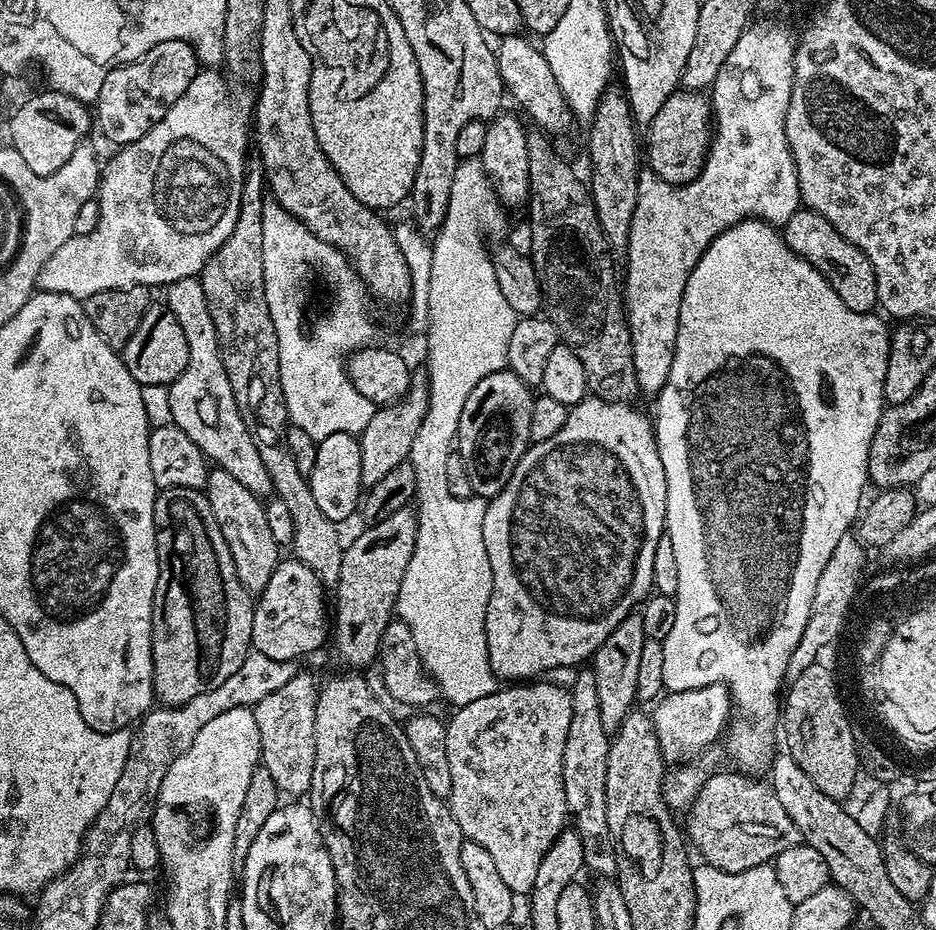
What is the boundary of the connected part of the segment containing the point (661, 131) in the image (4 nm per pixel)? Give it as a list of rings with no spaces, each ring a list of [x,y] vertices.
[[[677,90],[666,102],[662,110],[647,121],[648,144],[646,140],[646,164],[653,173],[671,184],[688,184],[701,170],[708,159],[714,135],[714,113],[711,99],[700,90]]]

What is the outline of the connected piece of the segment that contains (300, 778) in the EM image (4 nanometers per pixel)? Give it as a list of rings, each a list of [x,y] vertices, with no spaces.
[[[304,670],[297,671],[286,686],[266,694],[252,708],[258,722],[260,739],[260,764],[270,772],[279,791],[288,798],[300,798],[311,793],[314,778],[314,754],[316,753],[316,698],[318,680]]]

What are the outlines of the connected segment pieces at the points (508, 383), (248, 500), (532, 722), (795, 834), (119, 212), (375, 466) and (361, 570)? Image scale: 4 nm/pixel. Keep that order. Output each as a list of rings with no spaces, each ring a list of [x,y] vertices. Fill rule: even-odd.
[[[507,370],[482,378],[482,382],[478,382],[478,386],[474,386],[470,398],[466,398],[466,406],[462,409],[462,422],[458,422],[456,444],[462,462],[466,466],[466,474],[470,474],[470,486],[475,495],[485,498],[497,496],[506,486],[506,482],[510,482],[510,478],[514,474],[514,466],[518,466],[522,454],[532,443],[530,414],[532,413],[533,399],[534,392],[530,385],[522,382],[522,378],[518,378],[518,374]]]
[[[217,467],[209,471],[208,481],[202,491],[210,502],[210,510],[214,510],[214,522],[218,522],[222,538],[226,538],[226,546],[230,546],[238,582],[242,582],[247,592],[259,594],[266,582],[270,582],[270,574],[274,574],[282,559],[282,545],[274,542],[274,534],[270,534],[270,522],[266,522],[265,501],[246,490],[238,478]]]
[[[516,682],[511,686],[501,687],[494,694],[486,694],[486,698],[478,698],[466,706],[456,708],[452,717],[447,717],[446,723],[446,755],[450,761],[450,794],[446,801],[452,817],[458,822],[465,840],[478,842],[478,846],[484,847],[494,858],[498,875],[502,877],[506,886],[510,886],[513,894],[531,893],[534,886],[534,878],[538,875],[538,866],[550,850],[554,838],[558,838],[560,832],[565,831],[566,821],[569,819],[566,806],[566,790],[562,782],[562,754],[566,754],[566,734],[570,734],[570,718],[572,717],[572,694],[565,685],[545,682]]]
[[[713,771],[702,786],[702,790],[698,790],[692,805],[686,810],[686,817],[688,816],[686,836],[691,847],[693,849],[696,847],[704,855],[703,863],[710,864],[713,868],[721,868],[724,872],[745,872],[759,864],[775,861],[776,856],[782,854],[782,850],[786,850],[792,844],[801,843],[802,840],[800,828],[794,826],[790,814],[786,814],[782,802],[778,802],[778,794],[774,794],[771,783],[764,781],[763,784],[755,775],[735,771],[716,773]]]
[[[220,70],[197,71],[190,86],[186,86],[186,94],[182,94],[182,98],[178,98],[178,102],[174,102],[174,106],[170,106],[170,110],[166,110],[162,122],[158,122],[149,132],[142,134],[142,138],[138,138],[138,142],[130,142],[113,151],[116,153],[109,160],[106,160],[102,168],[98,189],[100,202],[98,226],[94,226],[94,230],[88,236],[74,235],[70,237],[61,249],[50,258],[50,262],[46,262],[46,266],[42,266],[42,274],[38,274],[38,282],[36,283],[37,289],[41,293],[70,296],[73,301],[83,302],[86,298],[90,298],[90,294],[98,294],[102,290],[129,288],[130,286],[142,286],[152,290],[155,289],[155,284],[167,286],[182,278],[199,277],[200,271],[204,269],[208,259],[218,250],[218,246],[222,246],[222,242],[226,242],[226,238],[230,238],[230,234],[234,230],[234,222],[238,222],[238,214],[240,213],[242,182],[246,171],[244,151],[250,148],[250,129],[254,124],[254,100],[251,95],[248,97],[244,92],[232,92],[231,86],[224,81],[225,73],[216,71]]]
[[[423,371],[412,373],[412,381],[406,390],[404,399],[397,404],[377,407],[374,418],[366,422],[363,432],[359,433],[362,450],[362,485],[371,486],[381,481],[394,466],[409,459],[414,446],[414,438],[418,434],[418,426],[422,426],[422,418],[426,418],[428,409],[428,378]]]
[[[411,507],[403,508],[398,514],[390,514],[386,522],[363,530],[361,536],[354,537],[349,544],[347,541],[342,567],[338,569],[338,582],[334,585],[334,640],[336,636],[336,652],[342,663],[375,665],[386,626],[394,618],[406,566],[410,566],[410,556],[414,554],[416,514]]]

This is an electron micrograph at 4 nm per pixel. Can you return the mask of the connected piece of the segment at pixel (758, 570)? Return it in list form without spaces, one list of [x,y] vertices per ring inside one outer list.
[[[750,219],[738,222],[733,228],[728,228],[702,254],[698,266],[690,274],[686,282],[686,290],[682,294],[682,310],[680,311],[680,321],[678,322],[678,338],[674,346],[674,362],[670,362],[670,374],[662,386],[662,390],[655,397],[656,416],[654,412],[654,427],[656,430],[656,445],[662,458],[662,470],[666,470],[666,514],[664,515],[664,527],[670,542],[674,545],[674,554],[678,561],[678,590],[675,594],[676,613],[674,614],[674,626],[670,629],[670,634],[666,634],[663,640],[664,645],[664,687],[668,690],[679,690],[682,688],[701,688],[711,684],[727,684],[728,690],[732,694],[732,707],[734,715],[730,720],[730,733],[732,732],[732,756],[737,760],[739,767],[744,770],[751,770],[753,773],[760,774],[760,771],[771,769],[772,757],[778,736],[772,731],[778,728],[778,713],[782,708],[782,689],[786,684],[787,663],[790,662],[790,654],[794,653],[794,648],[798,646],[802,632],[806,628],[807,619],[811,614],[811,602],[815,598],[815,587],[818,586],[819,575],[822,574],[823,567],[830,559],[830,554],[834,553],[839,539],[850,532],[850,529],[857,523],[858,517],[862,512],[862,501],[864,496],[864,484],[869,483],[868,478],[868,455],[870,454],[870,442],[874,438],[876,423],[880,421],[880,416],[886,407],[884,403],[884,379],[886,378],[886,362],[888,361],[888,338],[890,335],[889,325],[884,325],[882,321],[872,312],[855,312],[850,310],[842,302],[842,298],[822,278],[822,274],[810,262],[806,262],[784,240],[783,235],[773,225],[765,220]]]

